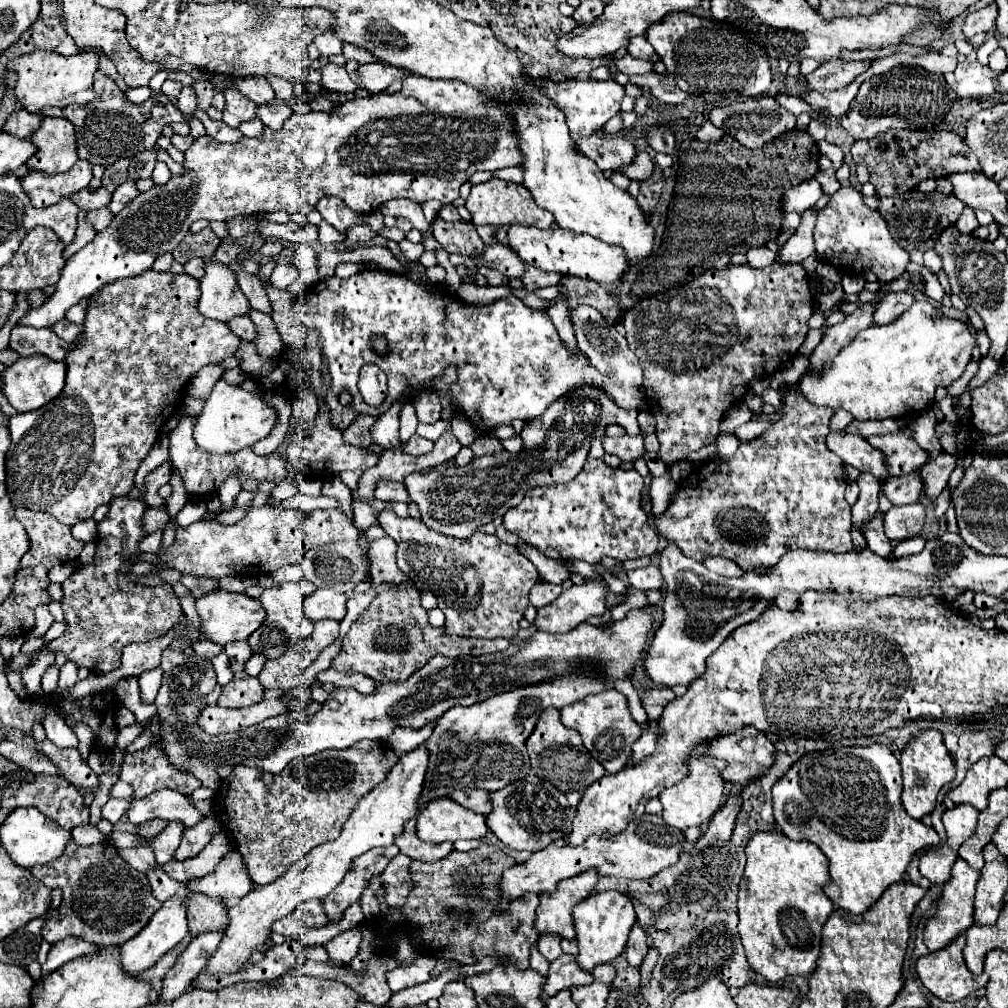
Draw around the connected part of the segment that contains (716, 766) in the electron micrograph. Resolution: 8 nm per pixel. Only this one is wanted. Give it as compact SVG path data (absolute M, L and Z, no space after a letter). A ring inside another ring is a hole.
M692 754L692 758L688 758L688 776L678 784L674 784L672 788L666 788L658 796L658 800L664 806L662 810L664 822L668 822L678 830L686 830L690 826L700 826L708 822L712 814L718 810L718 806L722 804L722 796L724 796L724 780L720 776L722 768L724 768L722 760L716 760L704 754L698 754L698 756Z

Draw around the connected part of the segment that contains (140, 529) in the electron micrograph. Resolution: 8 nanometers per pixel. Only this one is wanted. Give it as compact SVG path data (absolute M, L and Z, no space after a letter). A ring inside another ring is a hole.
M126 496L114 498L110 502L108 514L98 524L98 540L96 540L96 556L92 564L80 564L74 574L62 584L64 596L62 596L62 608L66 614L68 628L66 632L48 644L54 652L64 652L68 660L76 662L82 668L88 668L96 674L106 674L122 666L122 648L132 642L150 642L154 638L164 636L180 618L182 608L180 600L176 598L172 586L160 584L160 586L140 586L134 580L128 578L126 570L136 564L136 556L140 556L140 542L146 538L144 534L144 516L146 504L142 500L130 500Z

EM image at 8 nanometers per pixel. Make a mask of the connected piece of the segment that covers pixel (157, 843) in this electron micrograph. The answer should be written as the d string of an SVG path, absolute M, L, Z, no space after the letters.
M170 822L170 826L164 830L164 834L152 838L152 850L160 864L168 864L174 860L174 852L180 844L182 830L184 830L184 826L180 822Z

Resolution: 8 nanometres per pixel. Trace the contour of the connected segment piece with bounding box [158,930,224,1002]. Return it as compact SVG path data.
M212 930L212 934L200 934L190 942L190 946L180 954L174 968L164 978L158 998L160 1002L170 1002L190 988L196 970L204 970L208 958L216 952L216 946L220 946L220 938L224 938L224 934L220 934L220 930Z

